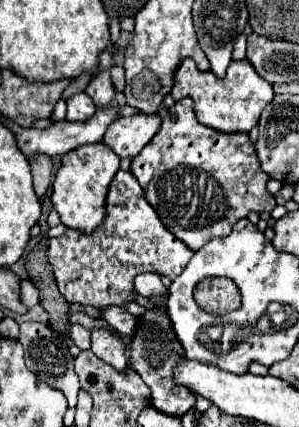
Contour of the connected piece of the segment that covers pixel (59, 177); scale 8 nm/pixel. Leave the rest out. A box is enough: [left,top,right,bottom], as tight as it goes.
[51,142,119,232]

